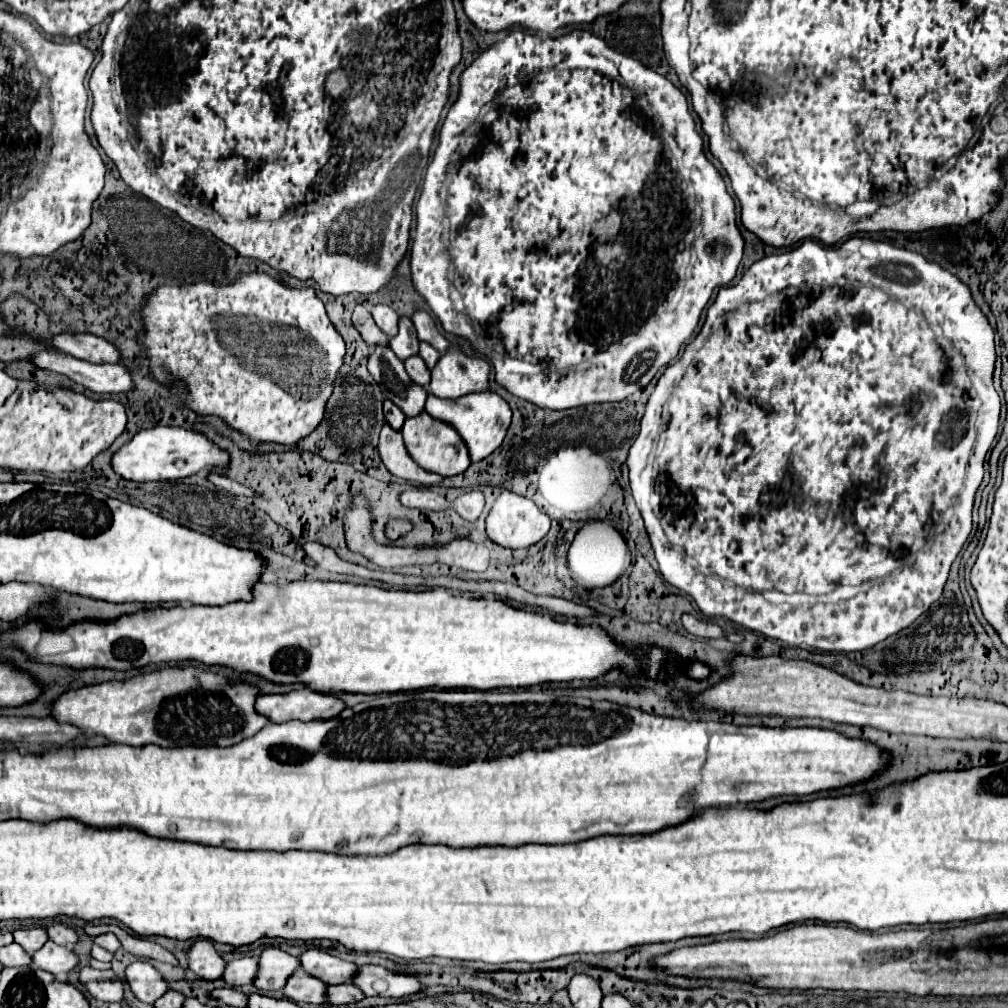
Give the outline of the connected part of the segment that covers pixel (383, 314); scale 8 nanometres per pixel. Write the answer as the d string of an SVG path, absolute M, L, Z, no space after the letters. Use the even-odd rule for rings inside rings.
M374 305L372 307L372 317L376 321L376 325L388 335L394 337L398 333L398 315L394 309L390 309L388 305Z

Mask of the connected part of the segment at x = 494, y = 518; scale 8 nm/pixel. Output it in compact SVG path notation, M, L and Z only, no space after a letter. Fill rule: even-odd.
M502 491L500 497L496 499L492 511L486 517L486 533L488 533L488 537L494 543L510 547L510 549L520 549L520 547L526 549L526 547L538 543L548 533L548 529L550 529L550 517L544 515L534 505L534 501L530 501L528 497L516 495L512 491Z

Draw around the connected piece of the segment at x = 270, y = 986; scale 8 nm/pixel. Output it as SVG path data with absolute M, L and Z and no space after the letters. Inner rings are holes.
M266 947L260 955L260 973L254 985L260 991L282 991L286 981L300 969L300 959L278 947Z

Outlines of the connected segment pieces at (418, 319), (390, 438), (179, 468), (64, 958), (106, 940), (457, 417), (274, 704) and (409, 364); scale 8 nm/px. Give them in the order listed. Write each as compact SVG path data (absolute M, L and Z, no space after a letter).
M418 311L418 313L414 313L412 321L414 321L414 327L416 327L416 331L418 331L418 339L420 339L420 341L432 345L432 347L434 347L436 351L440 351L440 353L444 353L444 351L450 347L450 343L444 339L444 335L436 329L436 325L434 325L430 313Z
M390 425L382 427L378 451L380 451L382 463L394 477L400 477L410 483L420 483L420 485L436 485L442 481L440 475L424 471L420 465L414 463L414 459L408 455L404 447L400 431L390 429Z
M154 427L138 431L128 443L124 443L110 459L114 473L128 481L174 481L198 473L204 467L214 471L224 469L230 463L226 451L210 443L202 433L184 427Z
M48 941L40 951L34 953L34 965L38 965L44 971L50 971L54 975L66 975L80 963L78 955L68 949L60 947L52 941Z
M106 933L106 935L98 935L96 939L94 939L94 943L96 945L100 945L100 947L104 947L104 949L108 949L108 951L116 951L118 947L120 947L120 941L112 935L112 933Z
M492 391L470 393L468 397L460 397L460 399L440 399L440 397L428 395L426 413L432 413L432 419L444 421L460 433L462 441L468 447L470 459L474 463L486 459L492 451L496 451L500 447L500 443L506 437L506 431L510 427L510 417L512 417L512 411L510 411L508 403Z
M310 687L294 689L280 695L260 695L256 699L258 713L268 715L274 723L284 721L314 721L314 719L332 719L344 709L344 701L332 693L318 693Z
M416 355L416 357L408 357L408 361L404 361L404 369L406 373L410 375L410 379L420 385L420 387L426 387L430 383L430 371L428 367L424 365L424 361Z

